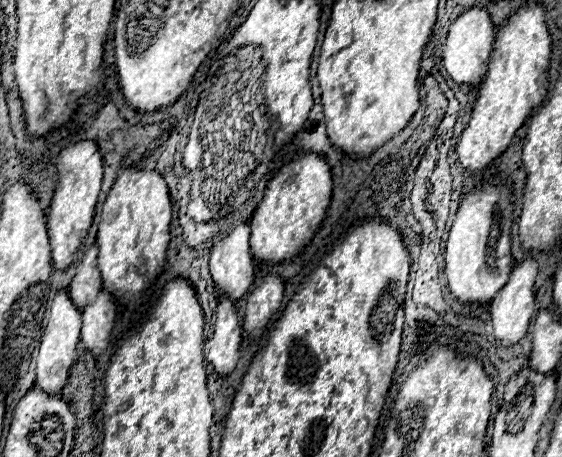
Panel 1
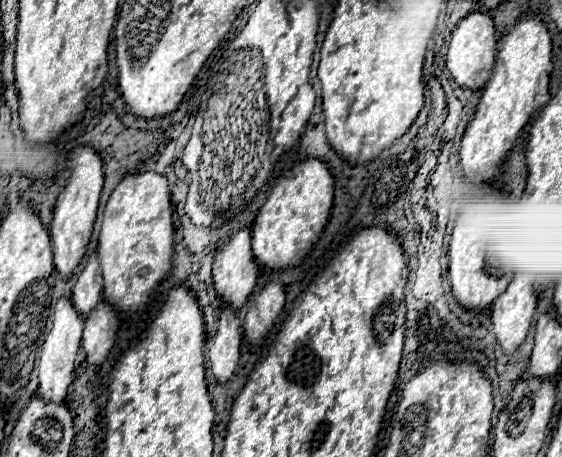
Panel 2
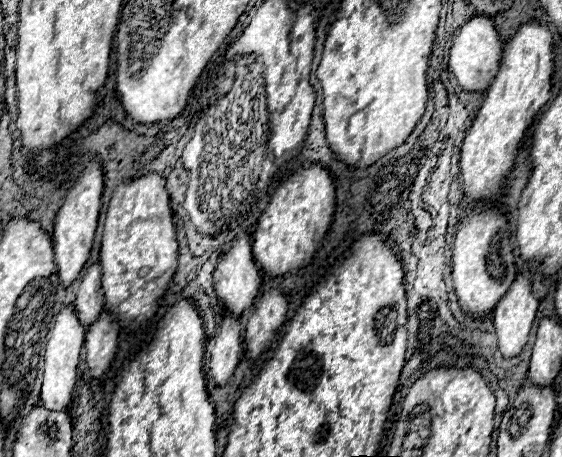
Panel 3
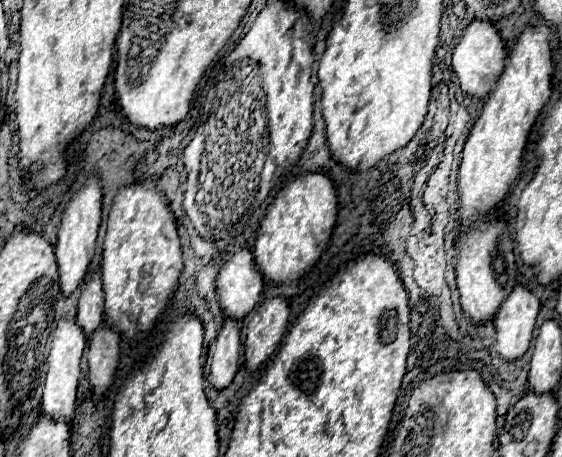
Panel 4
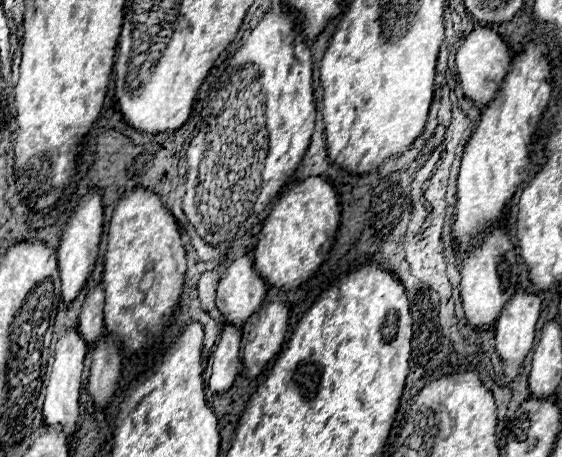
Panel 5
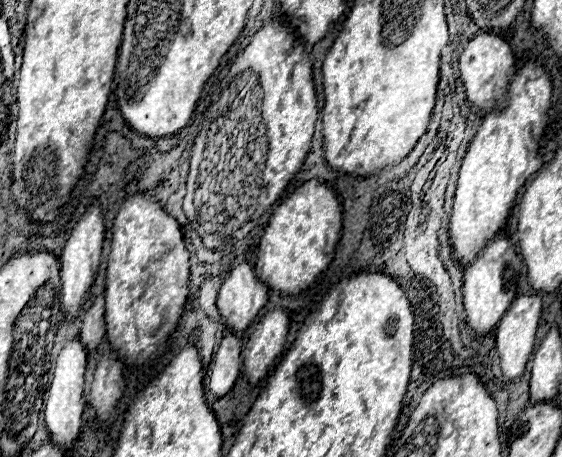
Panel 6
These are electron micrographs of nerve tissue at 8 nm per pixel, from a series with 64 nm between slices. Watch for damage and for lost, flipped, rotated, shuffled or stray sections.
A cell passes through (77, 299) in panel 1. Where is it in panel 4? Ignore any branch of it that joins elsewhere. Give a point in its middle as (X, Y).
(91, 308)

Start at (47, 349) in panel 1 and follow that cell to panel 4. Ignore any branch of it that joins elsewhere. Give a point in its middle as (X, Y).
(67, 348)

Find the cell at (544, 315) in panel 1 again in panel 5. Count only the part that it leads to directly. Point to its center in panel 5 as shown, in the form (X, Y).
(548, 366)

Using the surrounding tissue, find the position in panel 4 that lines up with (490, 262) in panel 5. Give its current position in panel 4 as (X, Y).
(490, 262)

